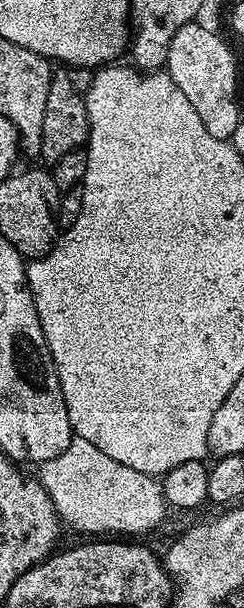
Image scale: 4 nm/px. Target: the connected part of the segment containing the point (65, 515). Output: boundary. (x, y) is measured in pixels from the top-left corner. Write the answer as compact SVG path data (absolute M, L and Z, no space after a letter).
M79 436L71 439L64 454L56 454L56 458L37 465L36 478L52 498L63 525L78 532L91 532L89 535L94 538L107 534L142 538L168 513L162 485L155 477L132 470L132 466L124 466L116 458L108 458L104 450L96 450L92 442Z

